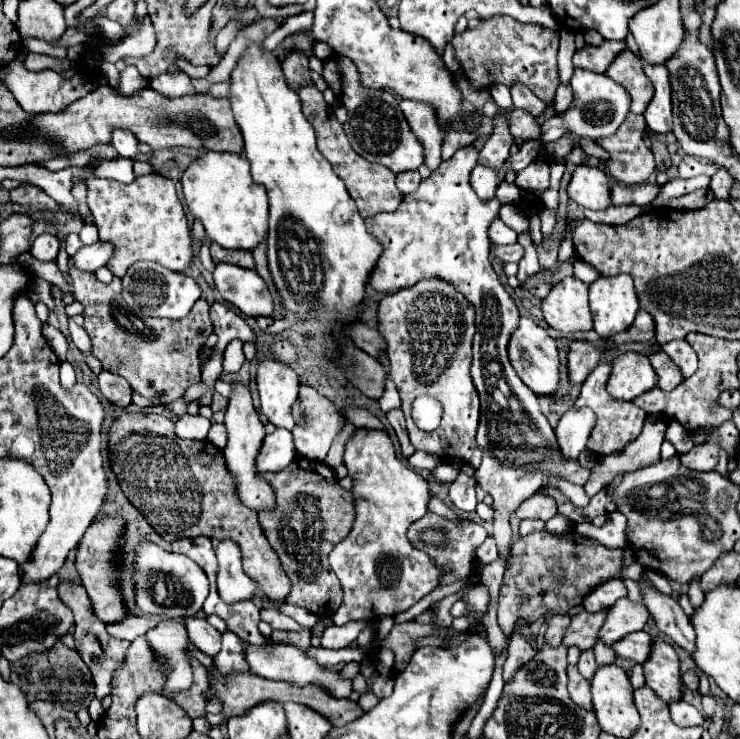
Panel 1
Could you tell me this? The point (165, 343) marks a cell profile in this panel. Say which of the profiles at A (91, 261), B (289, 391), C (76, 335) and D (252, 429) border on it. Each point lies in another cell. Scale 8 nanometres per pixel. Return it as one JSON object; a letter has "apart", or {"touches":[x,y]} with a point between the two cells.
{"A":{"touches":[79,268]},"B":"apart","C":{"touches":[89,338]},"D":"apart"}

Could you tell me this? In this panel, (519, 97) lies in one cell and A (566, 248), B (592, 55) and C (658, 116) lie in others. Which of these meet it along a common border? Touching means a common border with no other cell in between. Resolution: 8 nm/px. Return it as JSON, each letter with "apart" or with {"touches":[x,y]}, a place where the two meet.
{"A":"apart","B":"apart","C":"apart"}

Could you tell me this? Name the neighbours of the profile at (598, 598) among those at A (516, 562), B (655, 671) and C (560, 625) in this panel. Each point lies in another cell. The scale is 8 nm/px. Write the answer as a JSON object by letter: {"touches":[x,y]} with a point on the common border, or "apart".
{"A":{"touches":[597,587]},"B":"apart","C":"apart"}

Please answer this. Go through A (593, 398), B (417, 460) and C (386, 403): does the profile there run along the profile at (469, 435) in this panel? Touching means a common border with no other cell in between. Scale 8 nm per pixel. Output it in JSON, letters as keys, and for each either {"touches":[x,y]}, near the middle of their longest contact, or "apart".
{"A":"apart","B":{"touches":[432,454]},"C":{"touches":[396,389]}}

